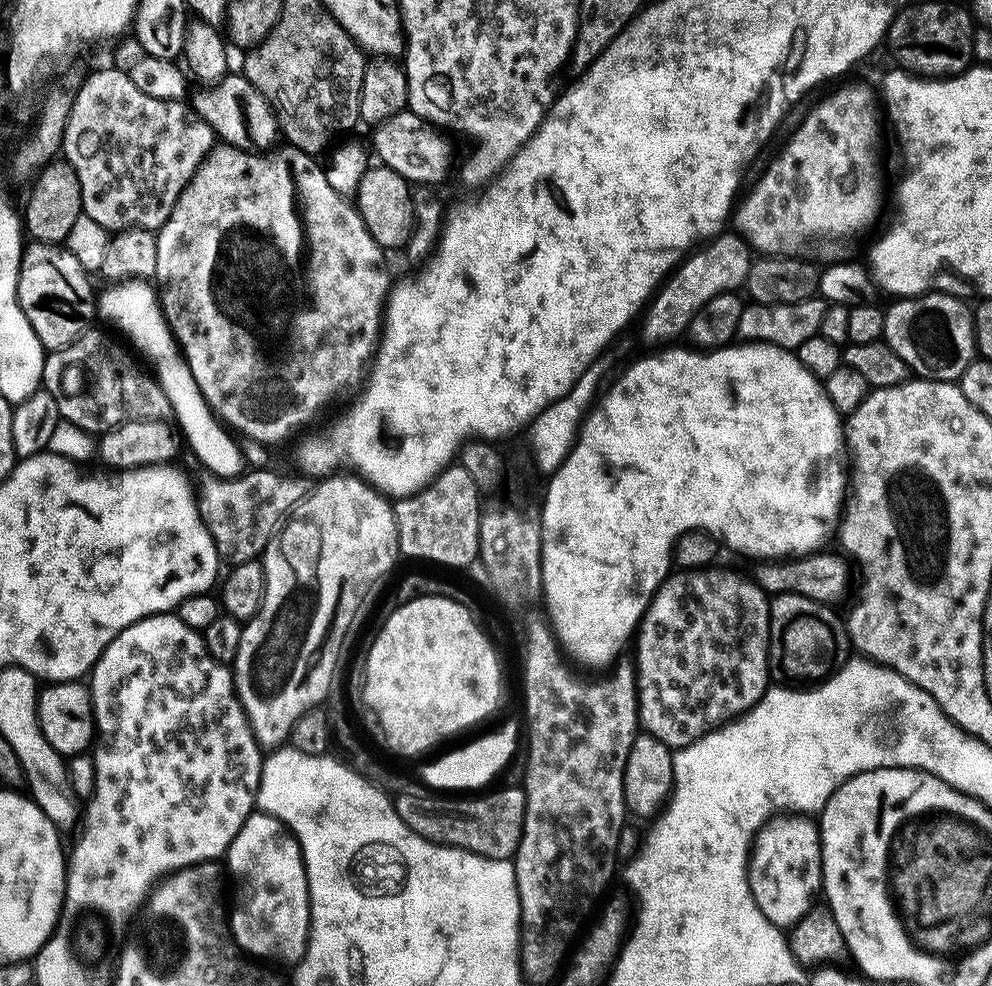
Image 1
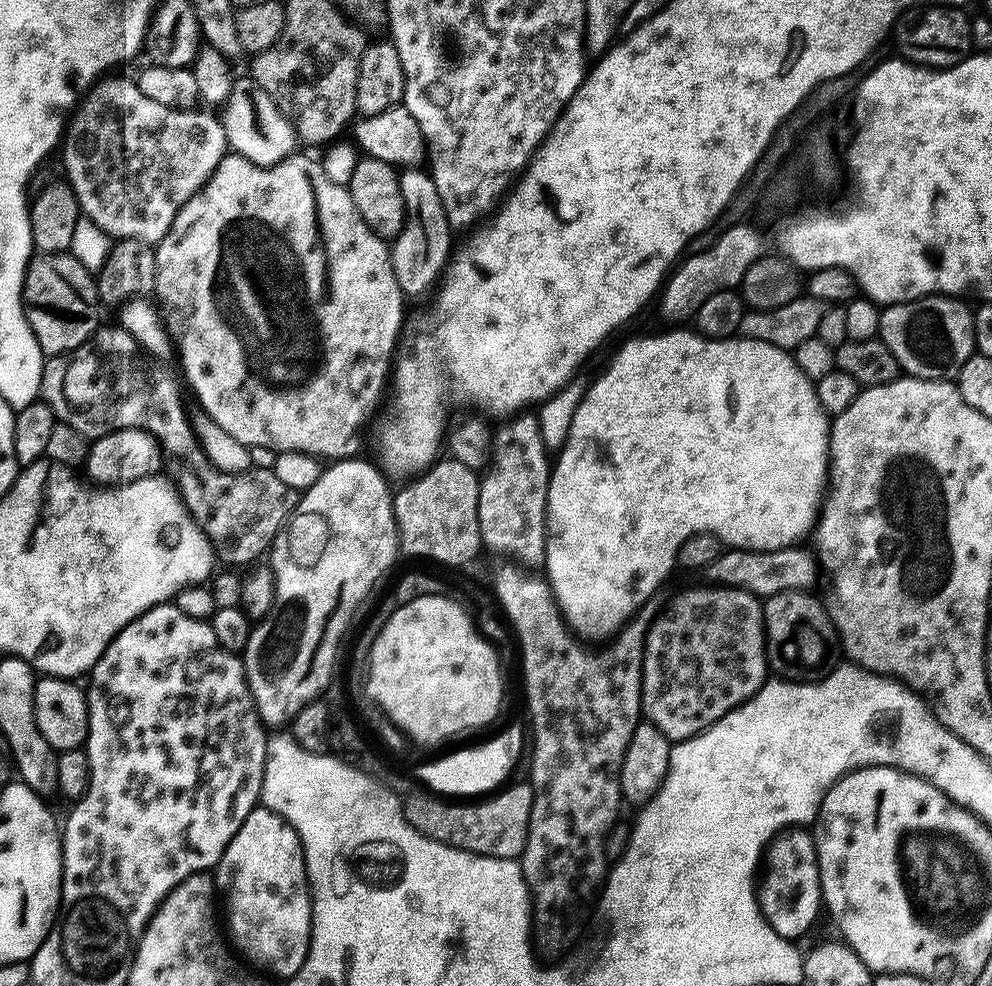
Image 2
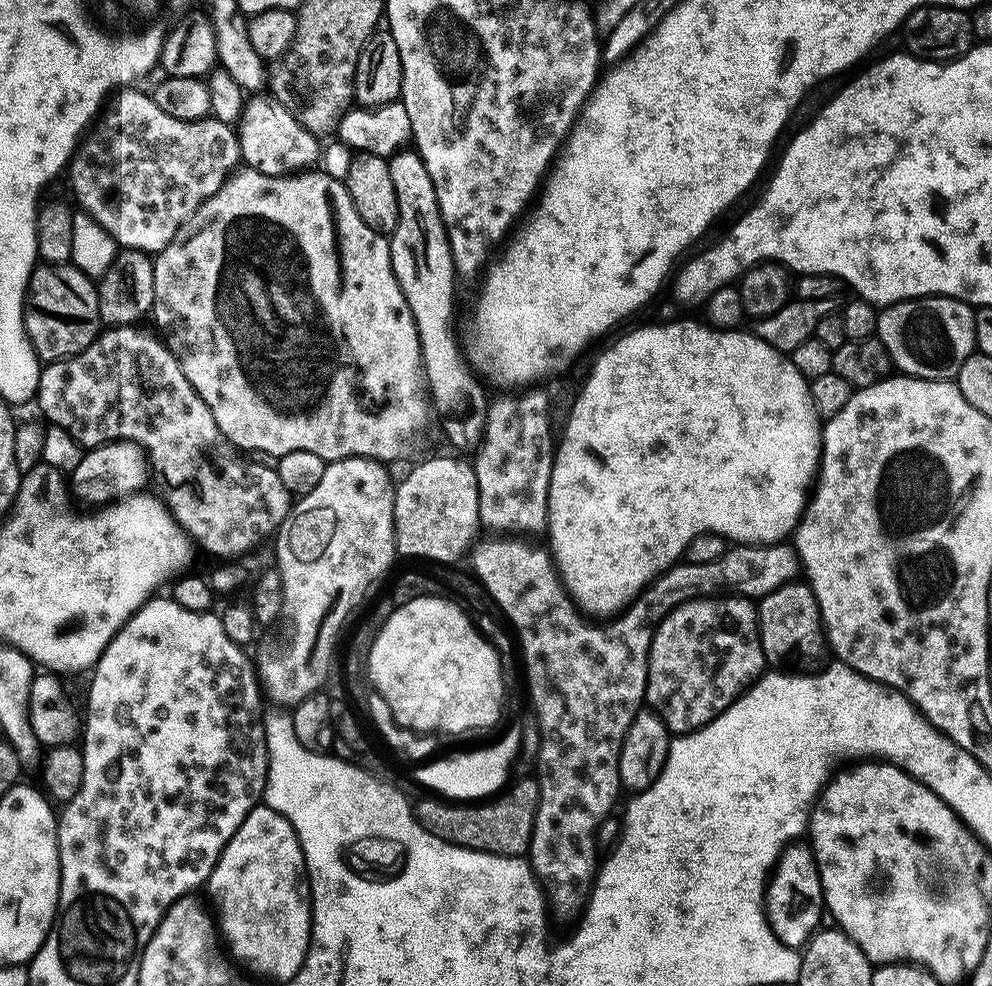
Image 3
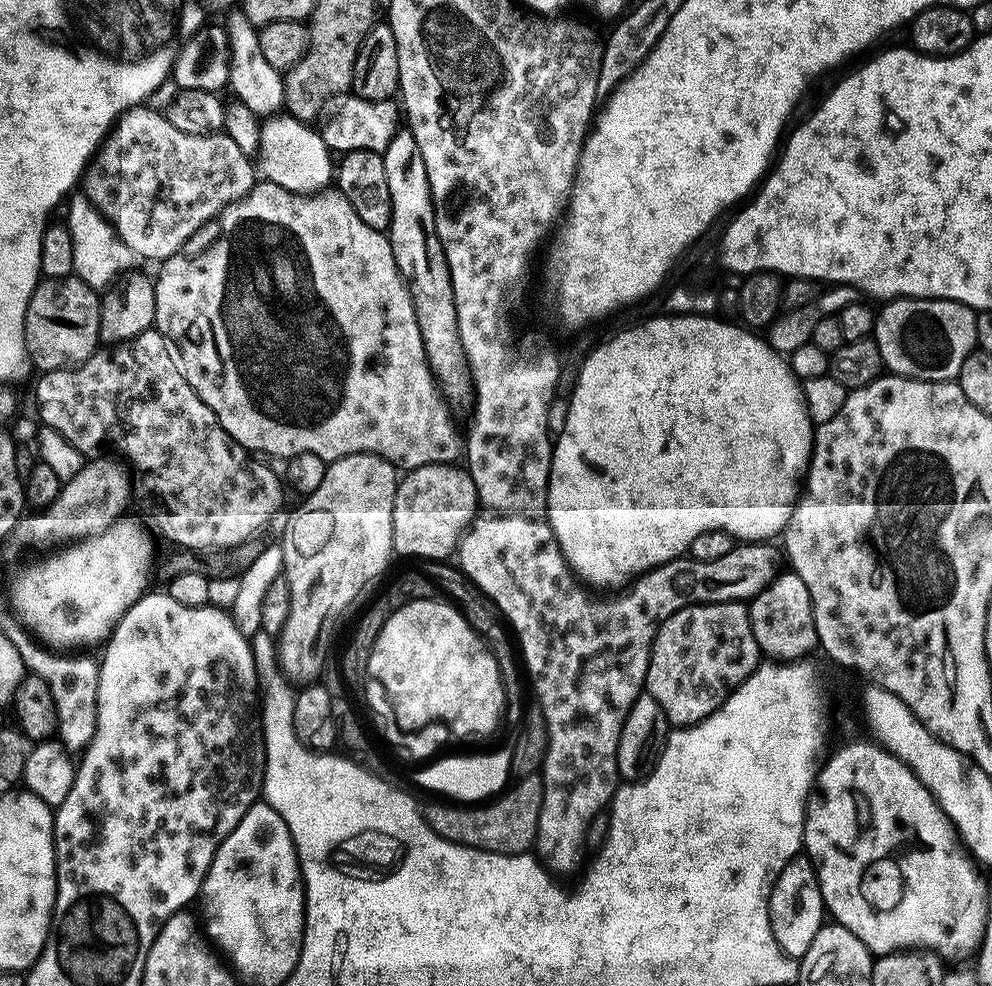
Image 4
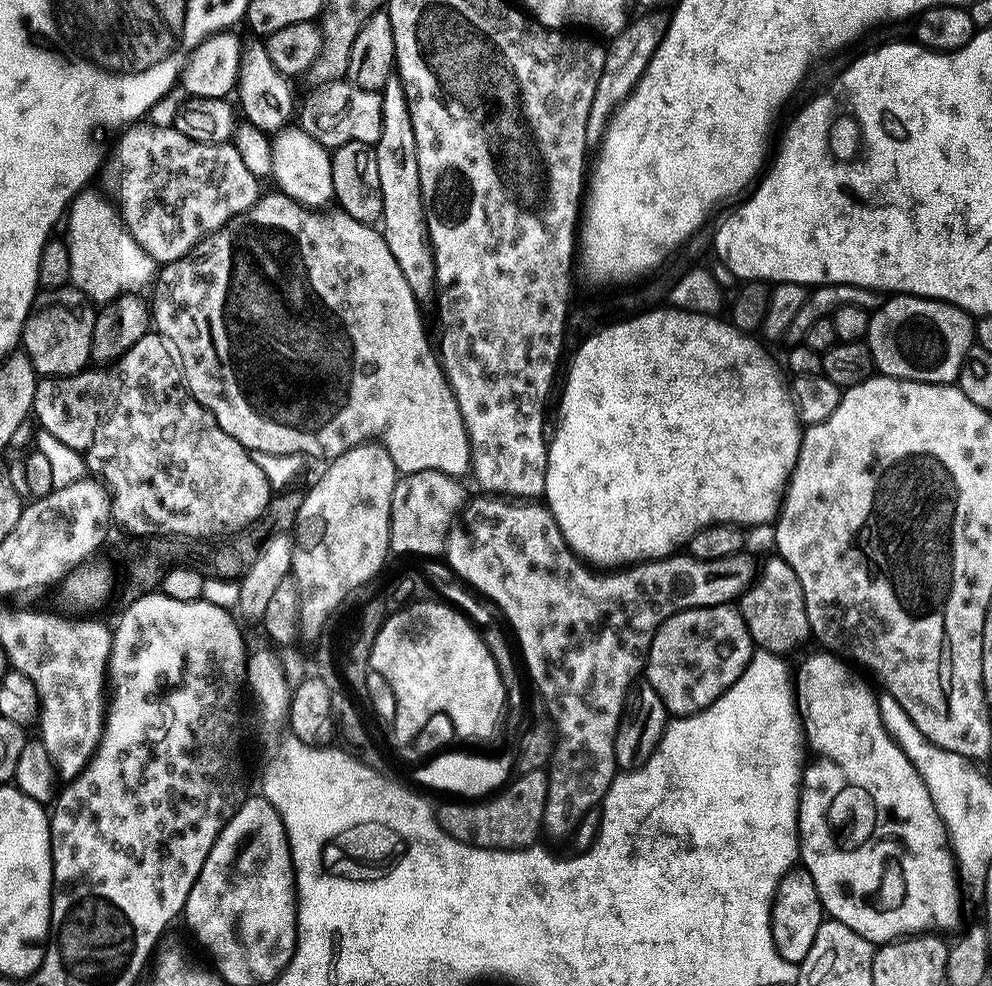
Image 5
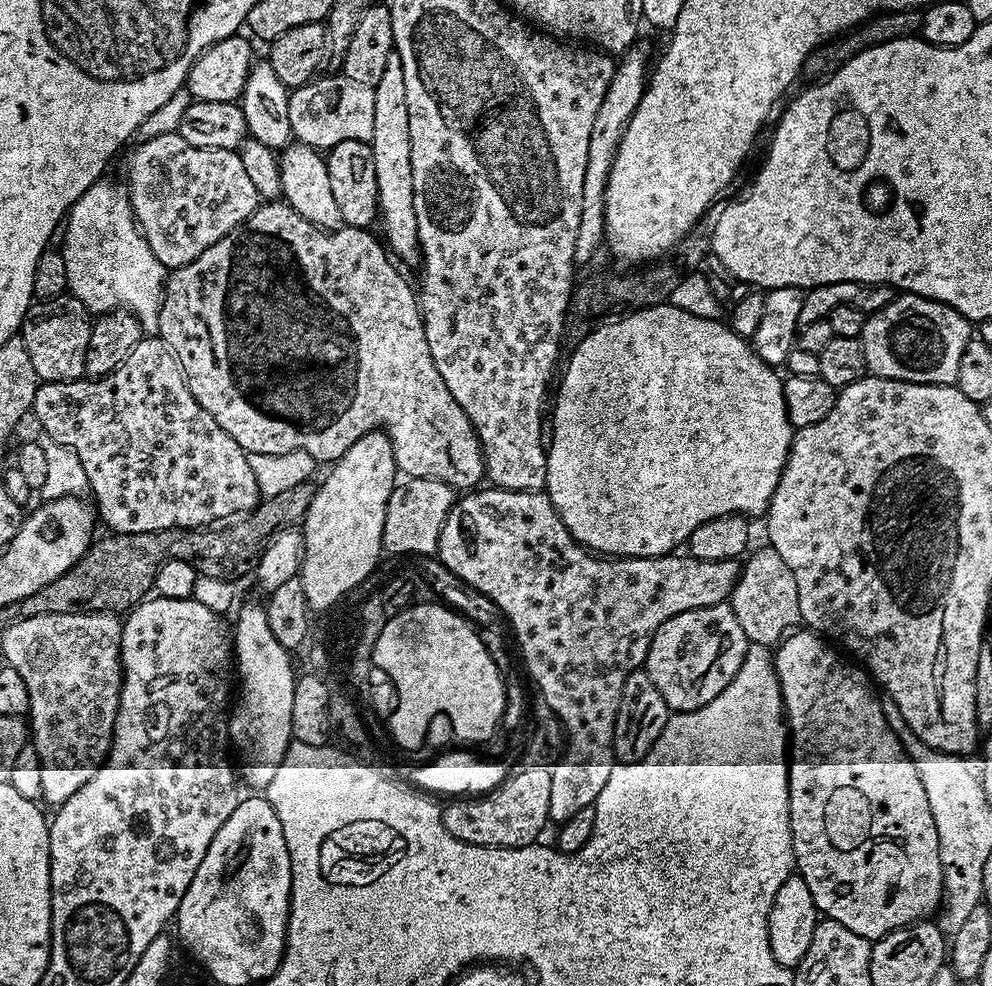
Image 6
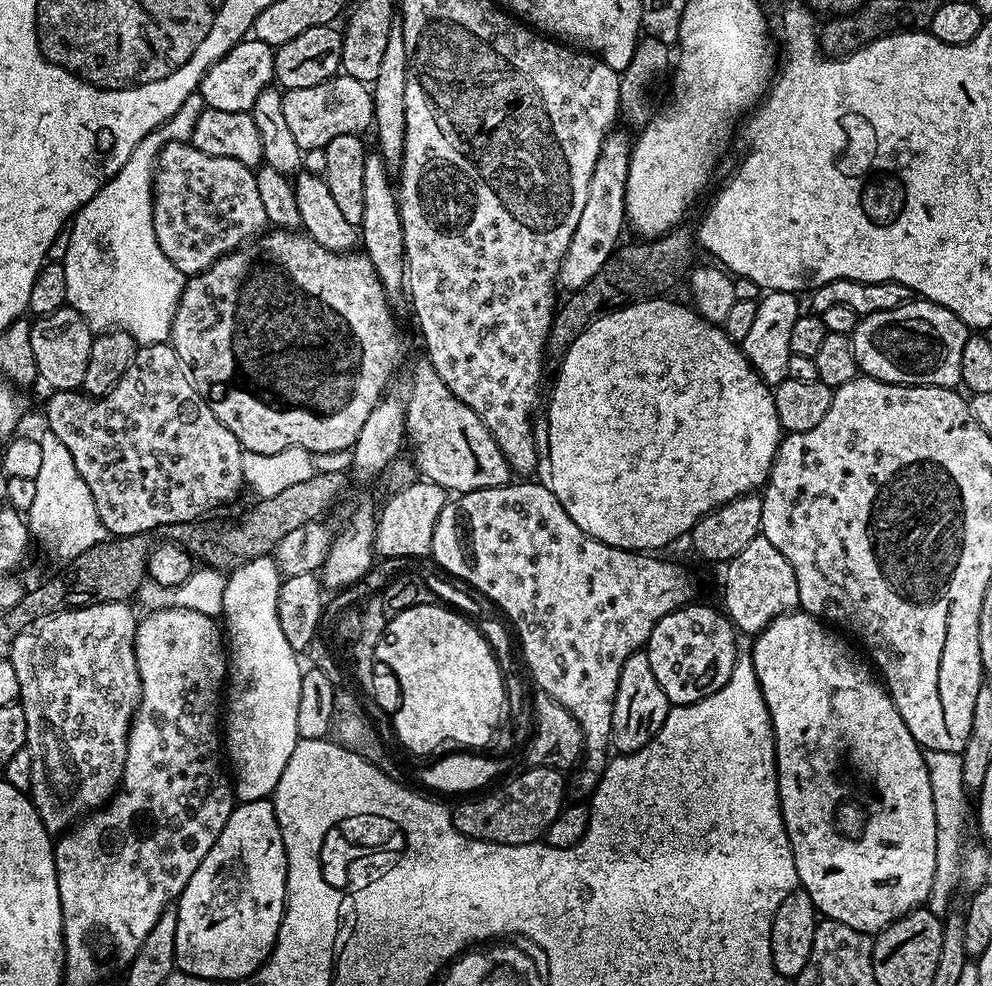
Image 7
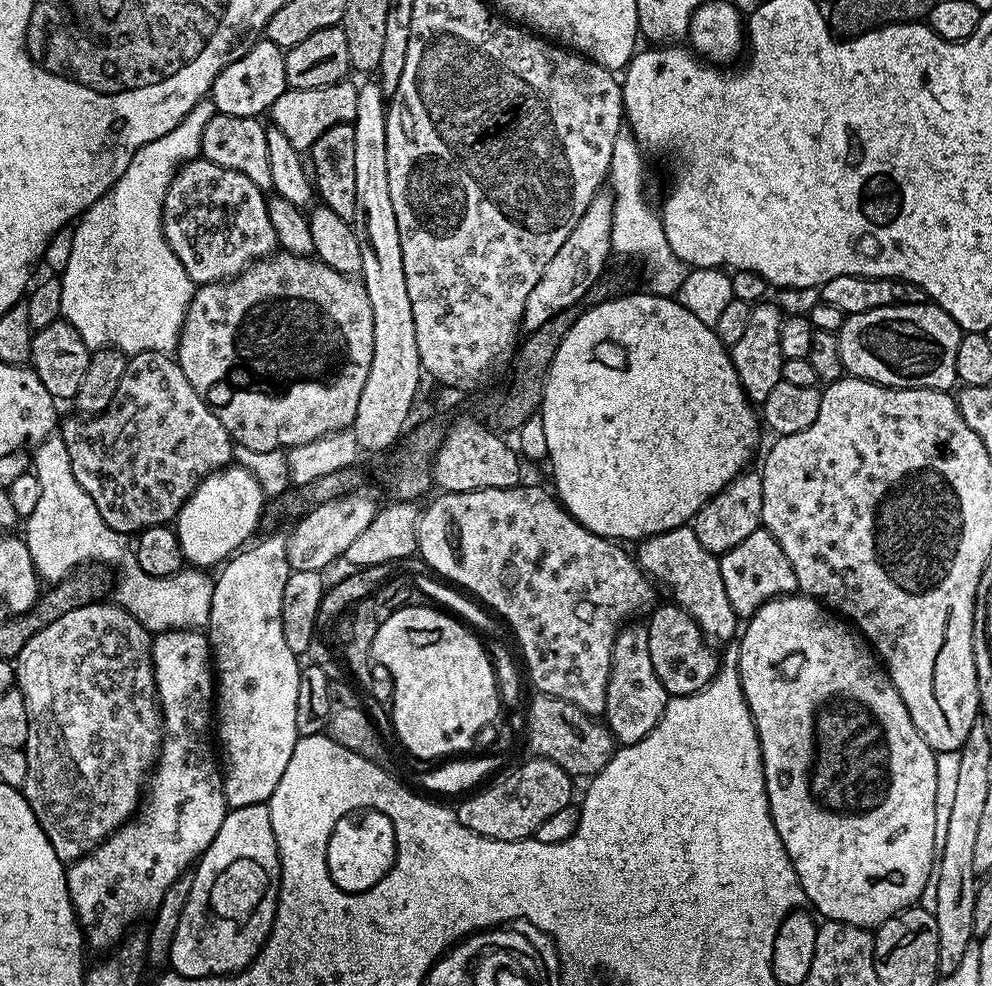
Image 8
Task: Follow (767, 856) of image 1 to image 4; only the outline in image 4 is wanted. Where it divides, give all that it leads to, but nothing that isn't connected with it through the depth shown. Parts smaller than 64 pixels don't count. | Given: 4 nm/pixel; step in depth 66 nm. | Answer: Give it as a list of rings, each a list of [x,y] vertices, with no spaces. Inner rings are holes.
[[[797,854],[781,872],[777,872],[768,893],[768,917],[774,938],[786,955],[799,958],[806,954],[814,934],[826,923],[826,909],[816,867],[807,855]]]

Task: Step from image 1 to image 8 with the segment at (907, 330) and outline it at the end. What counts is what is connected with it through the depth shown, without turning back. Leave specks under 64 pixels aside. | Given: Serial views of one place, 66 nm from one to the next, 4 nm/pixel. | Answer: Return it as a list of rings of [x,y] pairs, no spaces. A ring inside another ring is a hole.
[[[891,304],[844,317],[838,348],[847,375],[887,388],[933,388],[948,392],[957,387],[956,363],[962,330],[937,304]]]

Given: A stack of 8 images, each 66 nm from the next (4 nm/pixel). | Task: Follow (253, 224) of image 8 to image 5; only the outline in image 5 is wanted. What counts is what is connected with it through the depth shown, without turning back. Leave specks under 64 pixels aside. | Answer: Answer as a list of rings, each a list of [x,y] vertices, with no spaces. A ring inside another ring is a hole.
[[[136,122],[119,133],[116,153],[106,160],[106,172],[116,176],[120,183],[120,206],[118,213],[134,242],[157,265],[163,266],[180,260],[201,243],[205,234],[218,231],[224,223],[239,212],[247,212],[261,195],[258,178],[246,170],[242,154],[238,154],[235,143],[211,144],[186,138],[174,126],[160,122]]]

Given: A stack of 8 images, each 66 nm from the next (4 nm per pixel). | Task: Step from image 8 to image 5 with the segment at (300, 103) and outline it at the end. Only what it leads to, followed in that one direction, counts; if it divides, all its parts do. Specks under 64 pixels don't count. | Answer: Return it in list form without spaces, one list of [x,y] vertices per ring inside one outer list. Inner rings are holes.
[[[351,82],[327,84],[323,87],[323,90],[316,92],[318,93],[313,96],[312,101],[305,106],[301,114],[300,111],[298,114],[299,127],[303,128],[306,134],[313,136],[320,145],[329,150],[341,148],[343,144],[367,144],[369,146],[375,146],[375,144],[379,142],[382,125],[380,92],[367,92],[366,90],[356,87],[356,85]]]

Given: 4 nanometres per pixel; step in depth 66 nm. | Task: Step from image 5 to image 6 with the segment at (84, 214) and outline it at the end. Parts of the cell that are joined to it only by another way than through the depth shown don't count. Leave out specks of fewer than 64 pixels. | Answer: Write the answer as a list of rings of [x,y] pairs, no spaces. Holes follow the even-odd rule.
[[[101,178],[96,181],[94,186],[90,186],[90,190],[86,190],[86,194],[82,194],[82,198],[78,198],[78,202],[74,202],[72,207],[68,209],[66,223],[62,228],[62,236],[64,232],[64,245],[62,251],[64,253],[64,261],[66,262],[66,278],[68,279],[68,292],[76,296],[86,305],[88,311],[93,314],[103,314],[112,311],[113,308],[126,308],[133,316],[139,318],[143,331],[148,334],[157,331],[160,322],[160,302],[162,299],[162,289],[166,279],[166,269],[163,264],[158,262],[158,258],[154,258],[154,254],[150,250],[150,246],[144,241],[144,236],[136,226],[136,218],[132,215],[132,203],[128,201],[128,189],[123,183],[111,184],[108,178]]]

